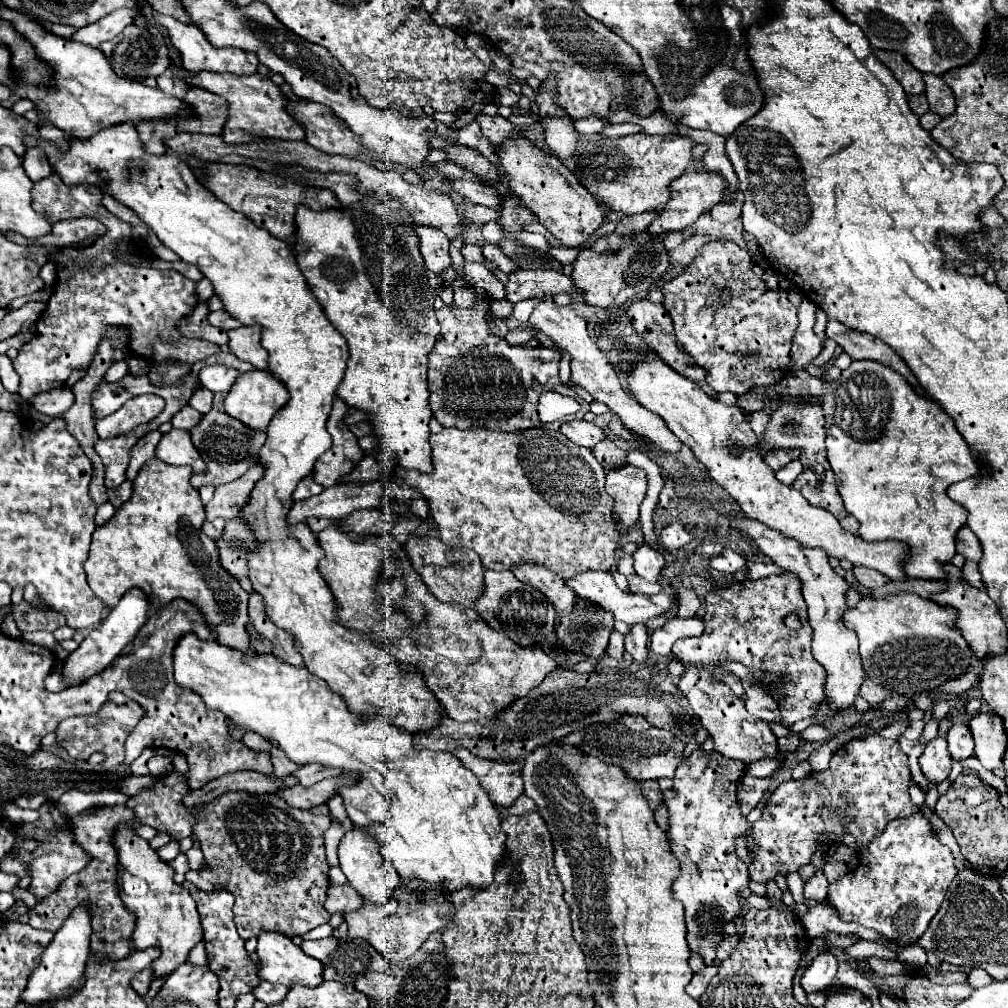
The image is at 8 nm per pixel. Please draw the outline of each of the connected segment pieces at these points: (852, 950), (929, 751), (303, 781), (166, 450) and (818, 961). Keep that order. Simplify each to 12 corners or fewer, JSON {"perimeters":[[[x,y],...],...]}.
{"perimeters":[[[860,939],[845,949],[854,960],[897,959],[884,945]],[[936,736],[920,756],[930,782],[948,778],[952,758],[944,736]],[[304,764],[292,776],[300,786],[314,786],[336,772],[320,764]],[[170,430],[156,446],[168,464],[206,470],[188,430]],[[826,950],[810,962],[800,984],[806,992],[830,986],[838,960]]]}

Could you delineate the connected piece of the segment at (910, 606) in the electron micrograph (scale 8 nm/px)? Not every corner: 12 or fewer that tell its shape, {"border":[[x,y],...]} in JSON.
{"border":[[912,592],[844,612],[868,678],[920,694],[974,652],[958,612]]}

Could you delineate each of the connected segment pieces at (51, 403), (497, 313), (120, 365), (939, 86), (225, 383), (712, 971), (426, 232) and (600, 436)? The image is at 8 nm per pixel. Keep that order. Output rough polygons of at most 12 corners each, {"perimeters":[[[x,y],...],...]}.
{"perimeters":[[[68,386],[38,394],[32,404],[50,418],[74,404]],[[492,300],[494,317],[505,319],[512,315],[513,304],[507,300]],[[127,361],[114,362],[104,378],[107,382],[120,381],[128,372]],[[924,74],[930,110],[954,114],[956,98],[942,76]],[[206,366],[200,382],[210,392],[228,392],[238,370]],[[716,964],[692,976],[686,986],[692,998],[700,998],[706,992],[710,980],[718,974]],[[416,226],[426,268],[436,274],[452,264],[450,240],[432,226]],[[572,420],[560,432],[574,444],[592,448],[604,440],[594,422]]]}

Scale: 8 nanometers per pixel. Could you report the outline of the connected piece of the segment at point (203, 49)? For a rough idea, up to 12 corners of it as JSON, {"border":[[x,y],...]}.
{"border":[[152,12],[188,72],[254,74],[258,58],[216,48],[194,24]]}

